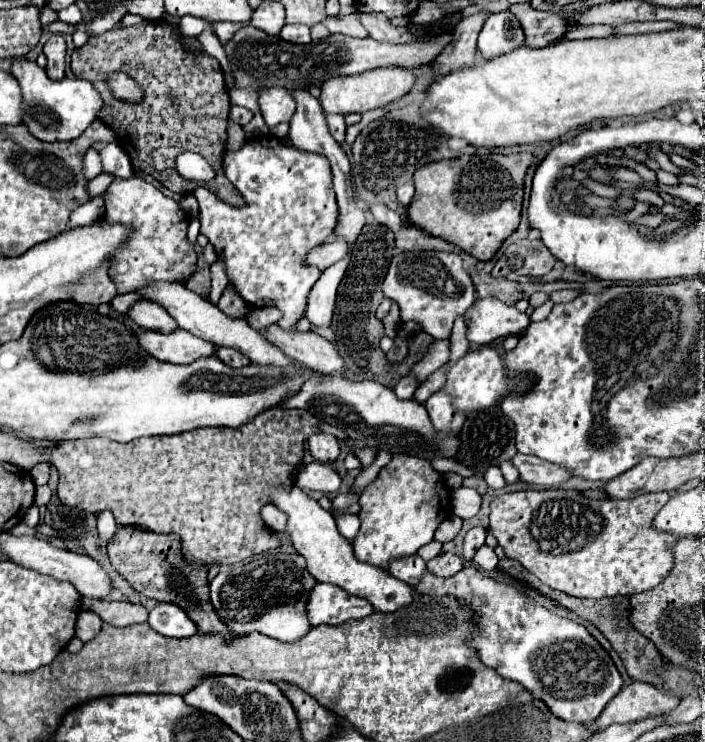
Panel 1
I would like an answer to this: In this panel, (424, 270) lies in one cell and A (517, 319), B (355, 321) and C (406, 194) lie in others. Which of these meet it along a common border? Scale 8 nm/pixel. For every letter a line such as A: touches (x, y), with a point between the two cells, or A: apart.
A: touches (470, 307)
B: touches (385, 275)
C: apart

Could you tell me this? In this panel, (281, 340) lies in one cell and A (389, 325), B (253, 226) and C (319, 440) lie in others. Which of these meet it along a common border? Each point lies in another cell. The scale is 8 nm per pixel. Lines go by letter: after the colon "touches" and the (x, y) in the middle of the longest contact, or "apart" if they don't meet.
A: apart
B: touches (282, 328)
C: apart

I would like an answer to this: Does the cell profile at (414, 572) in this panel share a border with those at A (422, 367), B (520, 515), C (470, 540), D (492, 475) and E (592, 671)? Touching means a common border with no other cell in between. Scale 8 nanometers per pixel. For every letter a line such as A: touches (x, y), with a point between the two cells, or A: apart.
A: apart
B: apart
C: apart
D: apart
E: touches (420, 578)

